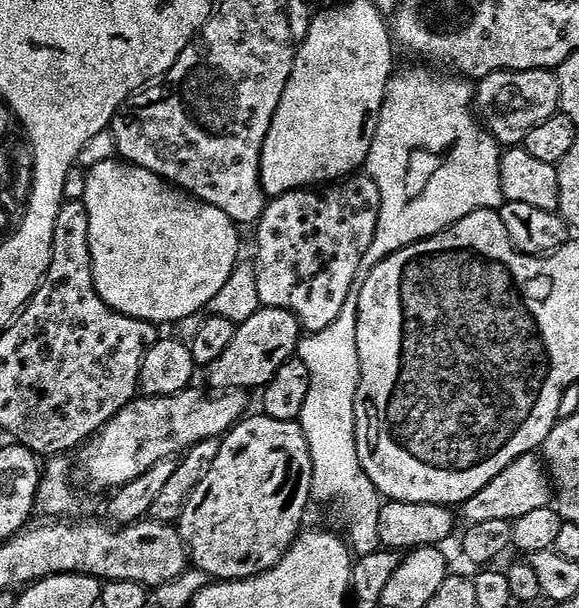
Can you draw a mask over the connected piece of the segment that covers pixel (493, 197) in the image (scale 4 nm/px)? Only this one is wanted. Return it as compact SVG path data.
M419 66L423 68L407 68L403 73L392 75L391 83L387 86L387 97L383 103L383 109L379 115L379 125L375 131L375 137L371 143L371 149L367 155L367 163L365 165L366 175L377 186L377 190L381 194L381 210L379 211L379 225L377 226L377 234L373 238L373 246L369 246L369 254L363 260L364 269L370 270L395 252L407 248L411 244L416 244L422 240L428 240L430 236L436 236L438 232L443 232L447 228L453 227L457 222L461 222L461 218L465 218L469 214L473 214L482 208L500 209L505 201L503 191L501 190L501 145L498 140L491 137L490 132L483 127L482 123L477 119L476 113L473 111L473 88L466 79L451 78L455 80L442 80L435 71L427 66Z

